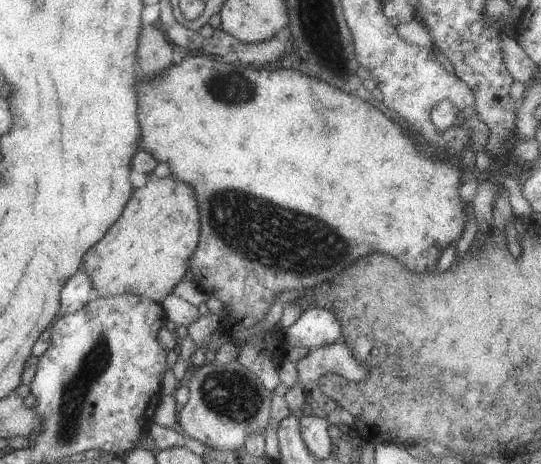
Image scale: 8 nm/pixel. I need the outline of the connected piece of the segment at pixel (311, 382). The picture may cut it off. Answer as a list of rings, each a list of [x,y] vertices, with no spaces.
[[[341,339],[324,347],[309,349],[304,357],[295,362],[295,368],[298,382],[307,399],[326,413],[336,410],[341,414],[341,409],[331,397],[319,391],[317,382],[321,376],[331,372],[356,383],[369,376],[365,366],[352,355],[351,349],[347,348]]]

